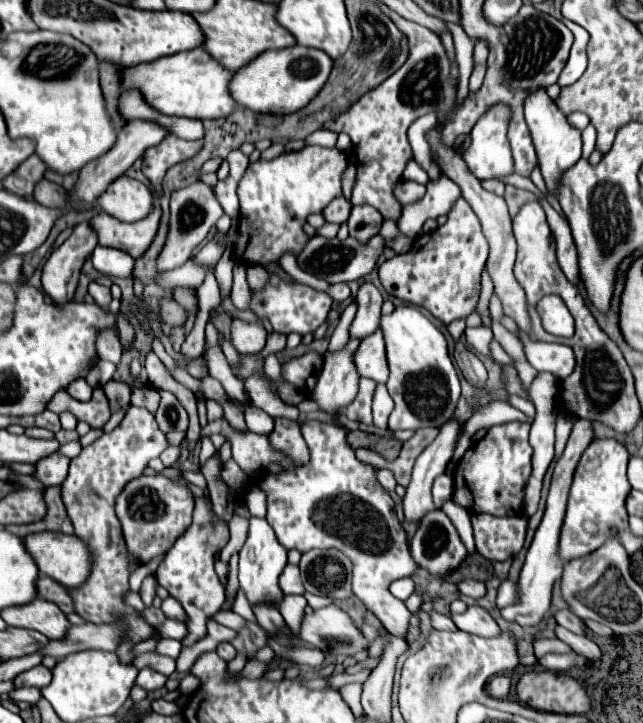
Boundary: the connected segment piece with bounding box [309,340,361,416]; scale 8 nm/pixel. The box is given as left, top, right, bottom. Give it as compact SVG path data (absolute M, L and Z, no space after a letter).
M349 340L343 350L325 354L323 372L309 398L327 414L337 416L339 408L351 404L357 394L359 376L357 368L353 368L353 352L357 350L357 344L361 344L361 340Z

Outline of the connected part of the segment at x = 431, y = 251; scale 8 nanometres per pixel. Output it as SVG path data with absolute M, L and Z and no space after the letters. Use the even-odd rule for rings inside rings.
M459 198L447 214L445 226L435 232L421 234L413 240L413 248L407 254L393 256L379 266L379 280L387 294L409 304L423 306L437 320L451 324L453 320L467 318L479 300L481 270L489 254L487 238L471 206Z

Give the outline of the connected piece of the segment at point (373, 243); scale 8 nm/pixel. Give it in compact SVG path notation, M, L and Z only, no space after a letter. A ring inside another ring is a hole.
M315 236L309 240L309 244L303 248L303 252L297 256L297 262L305 272L309 272L317 278L323 278L331 284L363 280L375 268L375 262L381 256L383 246L385 246L385 242L381 236L373 236L367 244L361 244L355 238L347 238L345 242L339 242L337 238Z

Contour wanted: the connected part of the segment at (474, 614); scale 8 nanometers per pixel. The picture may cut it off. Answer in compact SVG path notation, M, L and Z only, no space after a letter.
M469 606L467 612L463 612L463 614L451 614L451 620L457 624L459 630L477 634L483 638L493 638L493 636L501 634L501 630L497 628L491 614L479 606Z

